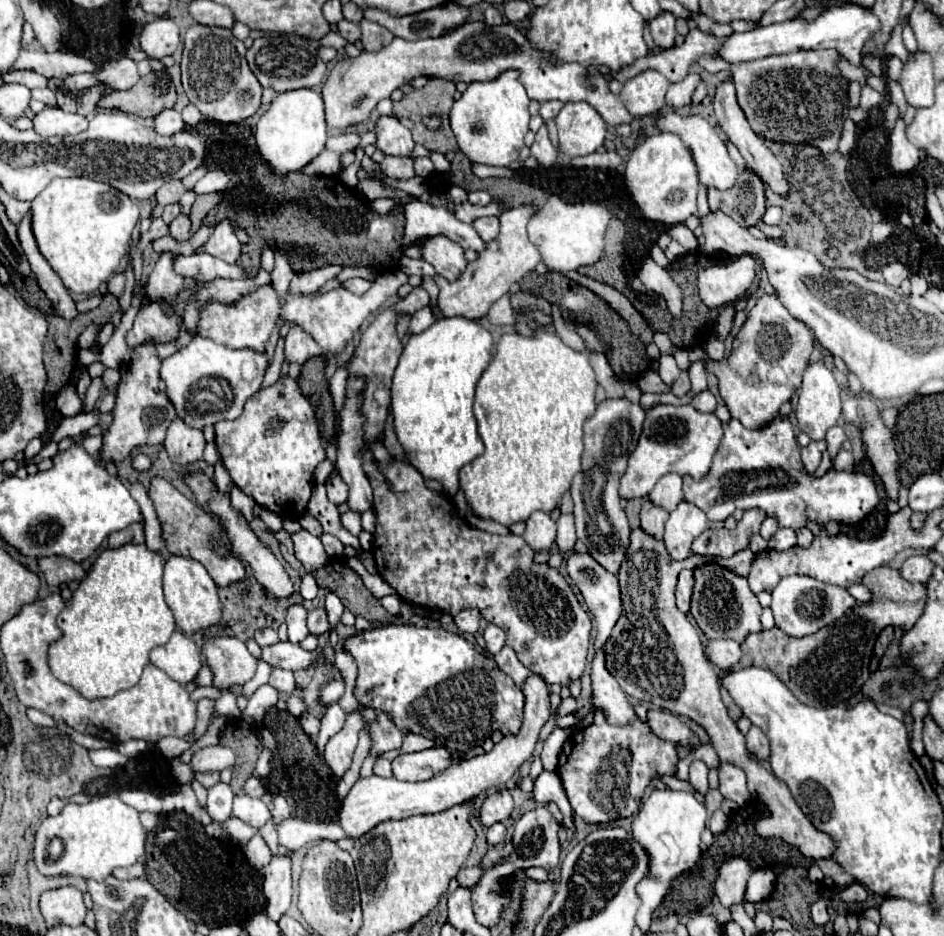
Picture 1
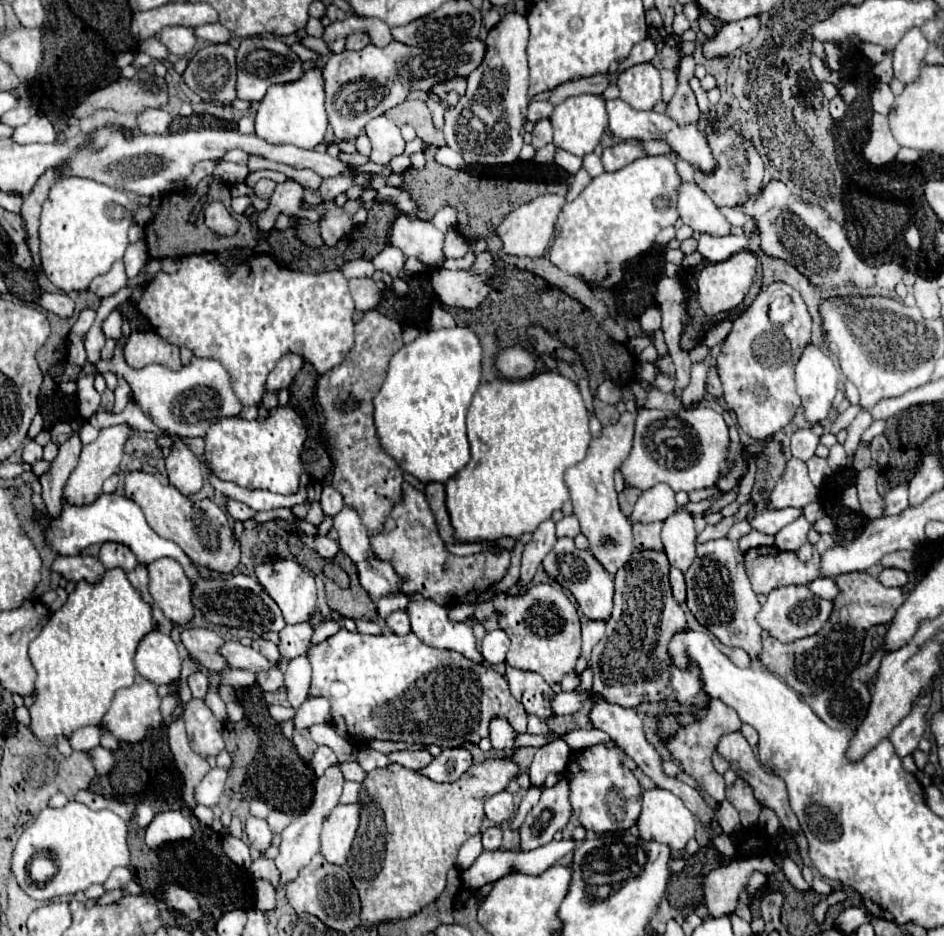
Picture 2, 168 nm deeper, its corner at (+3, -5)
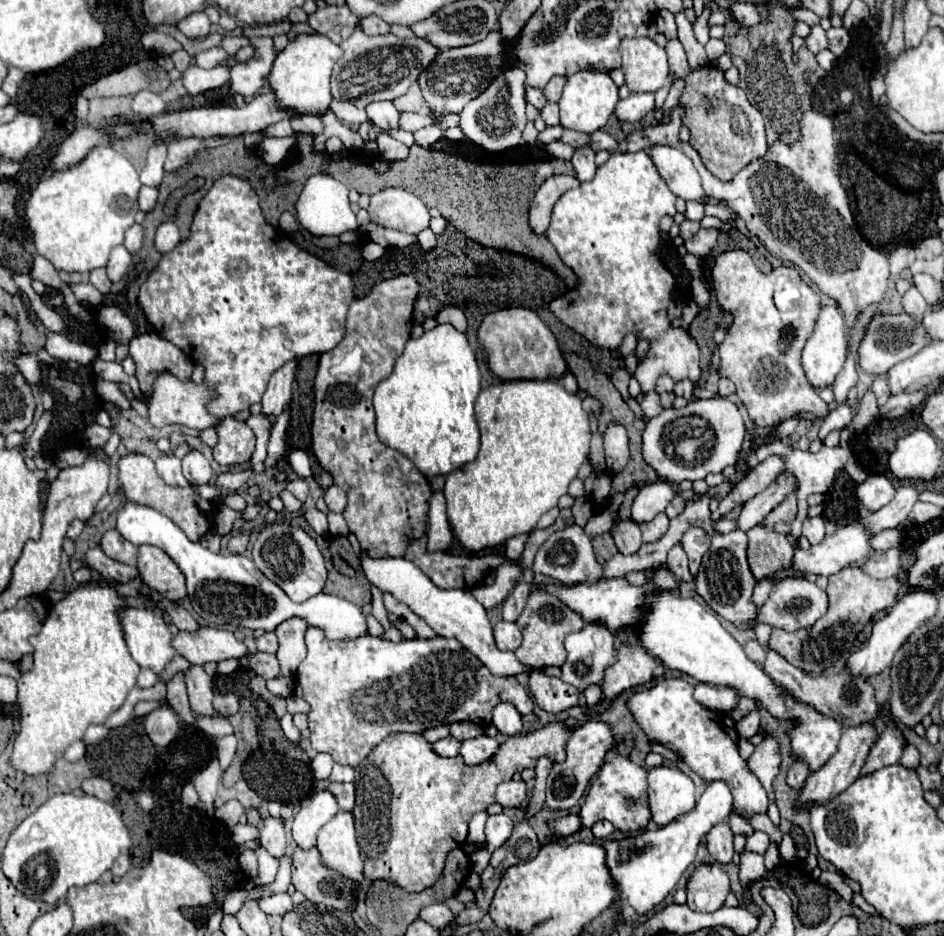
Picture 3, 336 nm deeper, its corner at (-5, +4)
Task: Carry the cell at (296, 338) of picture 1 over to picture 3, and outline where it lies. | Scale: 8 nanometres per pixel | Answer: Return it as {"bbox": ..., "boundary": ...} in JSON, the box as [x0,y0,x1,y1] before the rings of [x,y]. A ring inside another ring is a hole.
{"bbox":[262,361,298,419],"boundary":[[[288,361],[268,381],[268,389],[262,397],[262,413],[270,415],[272,419],[276,419],[282,413],[284,405],[290,401],[296,367],[298,367],[296,361]]]}

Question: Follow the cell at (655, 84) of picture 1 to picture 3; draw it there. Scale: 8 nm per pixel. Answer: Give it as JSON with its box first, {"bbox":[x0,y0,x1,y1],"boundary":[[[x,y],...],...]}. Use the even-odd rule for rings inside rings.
{"bbox":[620,39,668,93],"boundary":[[[624,39],[620,45],[620,53],[626,85],[632,93],[654,93],[664,85],[668,77],[668,57],[666,51],[652,39]]]}

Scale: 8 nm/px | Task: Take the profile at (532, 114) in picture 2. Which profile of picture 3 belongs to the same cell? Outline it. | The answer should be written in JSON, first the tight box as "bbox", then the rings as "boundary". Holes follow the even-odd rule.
{"bbox":[526,87,548,109],"boundary":[[[526,87],[526,101],[530,105],[534,105],[536,109],[542,109],[548,103],[546,97],[544,97],[544,93],[540,89],[532,89],[532,87]]]}

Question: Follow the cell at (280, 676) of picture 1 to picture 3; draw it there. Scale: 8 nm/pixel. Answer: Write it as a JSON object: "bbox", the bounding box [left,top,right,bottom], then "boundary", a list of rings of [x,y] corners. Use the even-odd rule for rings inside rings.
{"bbox":[242,653,280,679],"boundary":[[[254,653],[248,659],[242,659],[242,667],[254,671],[264,679],[274,679],[280,675],[280,661],[276,655],[270,653]]]}

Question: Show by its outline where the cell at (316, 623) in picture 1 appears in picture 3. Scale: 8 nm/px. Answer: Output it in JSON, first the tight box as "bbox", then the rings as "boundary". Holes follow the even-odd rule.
{"bbox":[276,617,308,677],"boundary":[[[292,617],[276,627],[278,637],[278,661],[280,661],[280,675],[278,677],[294,677],[300,661],[306,657],[306,645],[304,645],[304,633],[308,629],[306,621],[300,621],[300,617]]]}

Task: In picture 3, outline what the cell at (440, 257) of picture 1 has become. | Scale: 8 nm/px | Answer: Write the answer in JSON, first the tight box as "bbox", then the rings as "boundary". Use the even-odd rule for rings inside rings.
{"bbox":[370,189,430,235],"boundary":[[[384,189],[370,197],[370,219],[382,227],[418,235],[430,227],[428,207],[404,189]]]}

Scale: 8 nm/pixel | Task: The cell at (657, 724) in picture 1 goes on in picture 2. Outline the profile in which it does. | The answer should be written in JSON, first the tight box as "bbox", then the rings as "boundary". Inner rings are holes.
{"bbox":[668,700,742,804],"boundary":[[[712,700],[710,706],[708,706],[708,712],[706,712],[706,716],[704,716],[704,720],[698,720],[698,722],[694,722],[694,724],[686,726],[684,730],[676,732],[676,736],[668,742],[668,752],[674,756],[676,762],[682,764],[682,770],[684,770],[690,778],[694,778],[694,780],[712,796],[712,800],[718,802],[718,804],[726,800],[726,796],[724,796],[724,778],[712,768],[710,756],[712,756],[712,752],[716,750],[716,744],[720,742],[720,738],[722,738],[724,734],[728,734],[728,732],[740,730],[740,724],[742,724],[742,722],[740,722],[738,714],[736,714],[732,708],[724,706],[722,702]]]}

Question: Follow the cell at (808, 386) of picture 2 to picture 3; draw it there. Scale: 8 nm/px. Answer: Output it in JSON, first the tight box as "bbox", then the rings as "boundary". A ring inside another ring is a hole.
{"bbox":[802,307,848,387],"boundary":[[[822,307],[814,333],[806,341],[806,347],[802,351],[802,367],[806,373],[806,379],[812,387],[830,387],[832,381],[836,379],[836,373],[844,367],[848,349],[846,349],[846,339],[844,339],[844,317],[842,311],[836,307]]]}

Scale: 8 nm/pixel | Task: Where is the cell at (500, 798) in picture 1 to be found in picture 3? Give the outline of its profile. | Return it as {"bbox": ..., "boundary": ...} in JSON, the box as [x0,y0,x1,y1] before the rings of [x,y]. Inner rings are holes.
{"bbox":[496,781,526,809],"boundary":[[[506,781],[500,783],[496,789],[496,801],[504,807],[504,809],[512,809],[512,807],[520,807],[526,801],[526,783],[524,781]]]}

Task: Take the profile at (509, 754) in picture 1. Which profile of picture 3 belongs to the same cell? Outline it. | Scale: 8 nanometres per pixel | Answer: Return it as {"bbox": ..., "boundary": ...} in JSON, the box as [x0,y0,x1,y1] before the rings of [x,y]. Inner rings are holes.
{"bbox":[316,811,364,883],"boundary":[[[338,811],[336,817],[332,817],[332,821],[320,829],[316,847],[328,867],[340,871],[344,877],[356,883],[364,881],[352,811]]]}

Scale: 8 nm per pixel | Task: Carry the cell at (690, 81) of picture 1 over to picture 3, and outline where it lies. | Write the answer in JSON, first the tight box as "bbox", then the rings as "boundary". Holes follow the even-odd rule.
{"bbox":[616,93,654,121],"boundary":[[[632,93],[628,99],[618,101],[616,115],[620,121],[640,121],[648,111],[654,109],[654,95],[652,93]]]}

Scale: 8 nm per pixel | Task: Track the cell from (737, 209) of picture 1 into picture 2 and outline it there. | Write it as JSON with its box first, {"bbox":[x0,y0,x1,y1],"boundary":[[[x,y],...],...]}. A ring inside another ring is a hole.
{"bbox":[694,122,764,208],"boundary":[[[708,122],[704,132],[706,132],[706,140],[708,140],[718,164],[716,164],[714,172],[710,172],[710,174],[704,174],[700,170],[694,172],[696,184],[712,198],[712,202],[716,206],[732,208],[732,206],[744,202],[744,198],[752,198],[752,194],[756,194],[756,190],[760,190],[762,178],[764,178],[764,166],[762,166],[756,146],[742,136],[738,126],[728,126],[724,130],[714,132],[714,124]]]}

